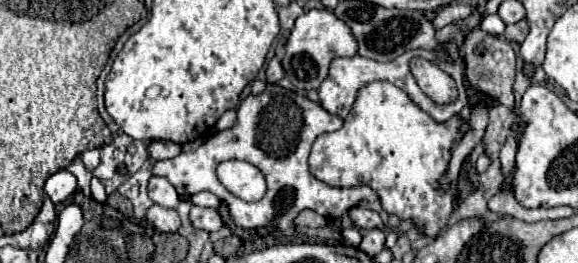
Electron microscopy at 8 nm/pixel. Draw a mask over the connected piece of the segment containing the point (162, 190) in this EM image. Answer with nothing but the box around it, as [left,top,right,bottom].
[148,175,180,209]

